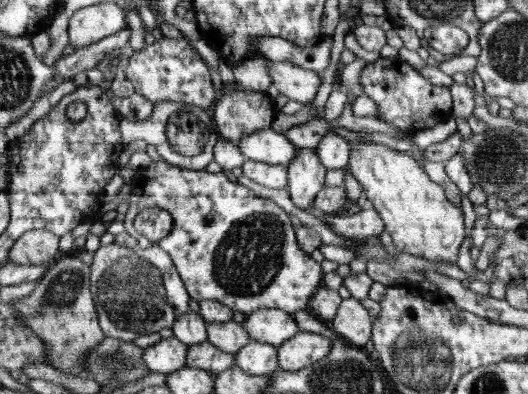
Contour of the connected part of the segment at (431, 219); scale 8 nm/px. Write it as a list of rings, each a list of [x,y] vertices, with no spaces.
[[[362,140],[349,142],[349,146],[351,146],[351,154],[349,154],[346,168],[349,168],[353,177],[359,181],[367,198],[373,203],[375,211],[381,216],[385,231],[393,237],[397,252],[421,257],[429,262],[457,265],[459,248],[466,235],[464,214],[459,211],[460,208],[446,198],[443,186],[429,178],[427,172],[413,159],[411,153]]]

